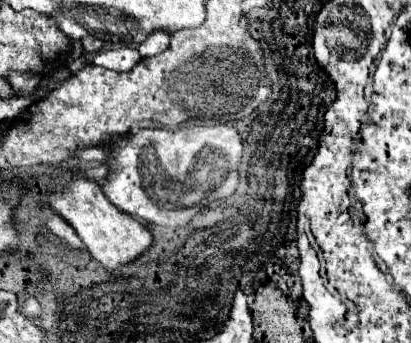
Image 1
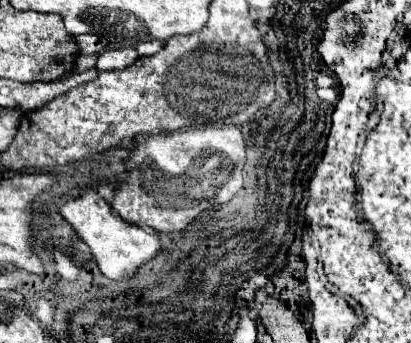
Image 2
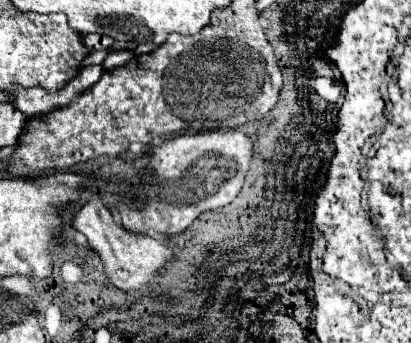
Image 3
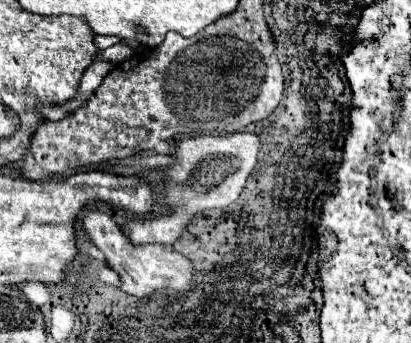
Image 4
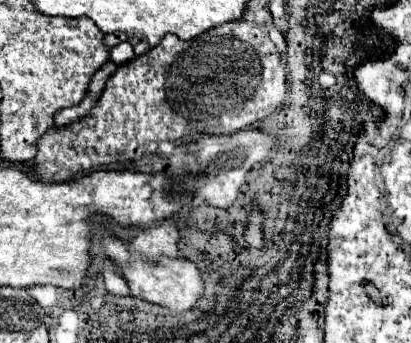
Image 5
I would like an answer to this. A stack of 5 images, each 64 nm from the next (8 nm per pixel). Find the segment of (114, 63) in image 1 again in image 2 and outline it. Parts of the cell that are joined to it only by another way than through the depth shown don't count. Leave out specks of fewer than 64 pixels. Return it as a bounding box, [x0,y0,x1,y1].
[96,48,138,70]

